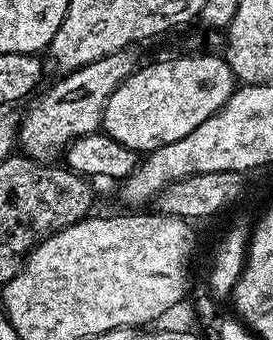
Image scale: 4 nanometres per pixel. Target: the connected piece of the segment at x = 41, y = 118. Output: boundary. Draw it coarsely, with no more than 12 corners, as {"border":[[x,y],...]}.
{"border":[[135,49],[68,71],[17,123],[22,154],[55,161],[100,130]]}

